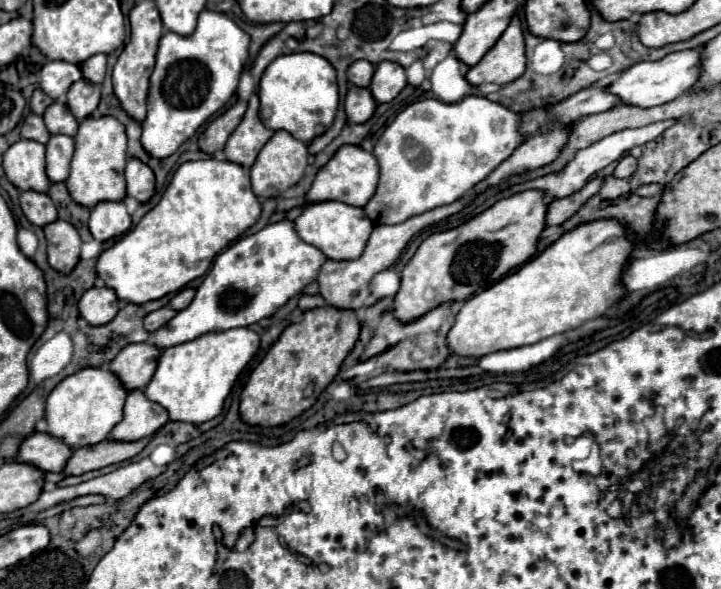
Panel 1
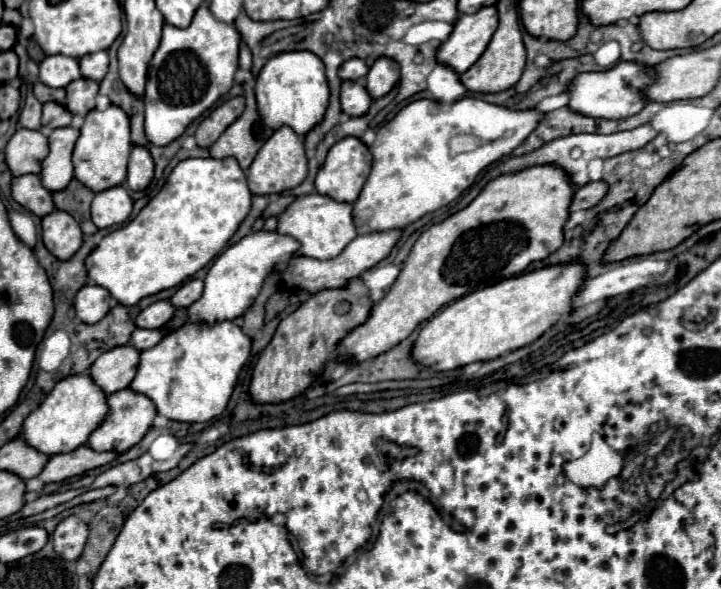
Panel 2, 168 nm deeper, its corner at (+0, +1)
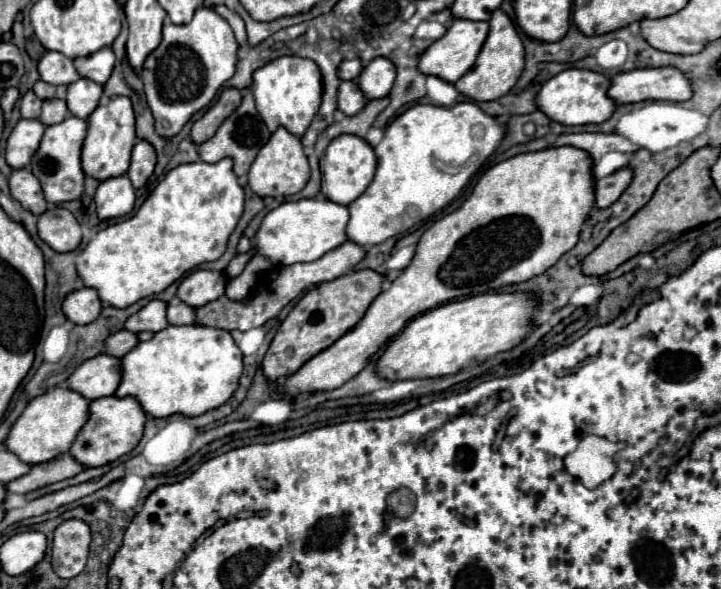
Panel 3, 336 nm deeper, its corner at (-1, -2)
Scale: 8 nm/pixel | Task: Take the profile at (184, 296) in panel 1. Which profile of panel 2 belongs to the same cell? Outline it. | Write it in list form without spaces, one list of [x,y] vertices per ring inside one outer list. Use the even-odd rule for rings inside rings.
[[[192,278],[192,280],[184,282],[184,284],[176,290],[176,294],[170,298],[170,302],[172,302],[176,308],[180,308],[180,306],[188,308],[192,302],[196,302],[196,300],[202,296],[202,292],[204,292],[204,282],[202,282],[200,278]]]

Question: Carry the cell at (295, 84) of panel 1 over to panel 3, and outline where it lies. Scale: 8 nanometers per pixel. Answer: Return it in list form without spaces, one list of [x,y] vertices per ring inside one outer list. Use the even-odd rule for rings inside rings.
[[[277,57],[257,69],[253,73],[253,95],[257,103],[257,111],[261,113],[267,129],[273,133],[277,127],[285,127],[289,133],[303,137],[307,127],[311,125],[315,113],[321,107],[321,71],[315,61],[303,57]]]

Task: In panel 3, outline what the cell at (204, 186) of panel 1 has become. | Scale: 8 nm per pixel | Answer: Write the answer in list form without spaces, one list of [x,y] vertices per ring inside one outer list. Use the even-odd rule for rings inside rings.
[[[229,157],[217,163],[183,163],[165,175],[165,179],[155,187],[155,191],[145,199],[133,217],[109,225],[89,241],[77,259],[77,273],[85,287],[97,289],[103,303],[125,309],[143,297],[165,291],[171,283],[193,271],[197,265],[217,261],[225,253],[229,235],[237,227],[243,209],[245,191],[233,173],[233,161],[229,161]]]

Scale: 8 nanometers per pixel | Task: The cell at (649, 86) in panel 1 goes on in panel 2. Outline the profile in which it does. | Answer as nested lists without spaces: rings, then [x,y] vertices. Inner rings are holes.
[[[620,62],[610,70],[604,72],[584,72],[584,74],[576,74],[576,78],[572,80],[572,86],[568,86],[568,94],[570,94],[570,102],[568,108],[576,114],[584,114],[590,118],[628,118],[636,112],[642,110],[642,106],[648,102],[642,96],[642,88],[646,88],[654,78],[654,72],[644,66],[644,64],[636,64],[636,62]]]

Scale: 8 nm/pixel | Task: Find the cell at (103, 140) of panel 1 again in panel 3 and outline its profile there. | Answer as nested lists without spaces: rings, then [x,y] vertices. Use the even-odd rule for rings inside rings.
[[[113,97],[109,105],[105,105],[105,107],[99,105],[89,115],[87,123],[89,123],[87,137],[85,137],[83,151],[81,151],[83,173],[87,177],[97,179],[97,181],[107,181],[111,177],[125,175],[127,169],[129,169],[131,149],[133,149],[133,145],[137,141],[137,135],[135,135],[135,115],[133,115],[131,101],[127,97]]]

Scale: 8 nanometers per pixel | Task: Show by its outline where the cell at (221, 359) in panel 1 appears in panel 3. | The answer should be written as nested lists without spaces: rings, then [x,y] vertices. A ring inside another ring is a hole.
[[[169,325],[153,339],[139,343],[121,359],[123,379],[117,397],[135,397],[151,417],[199,417],[225,405],[239,387],[243,353],[225,329],[207,325]]]

